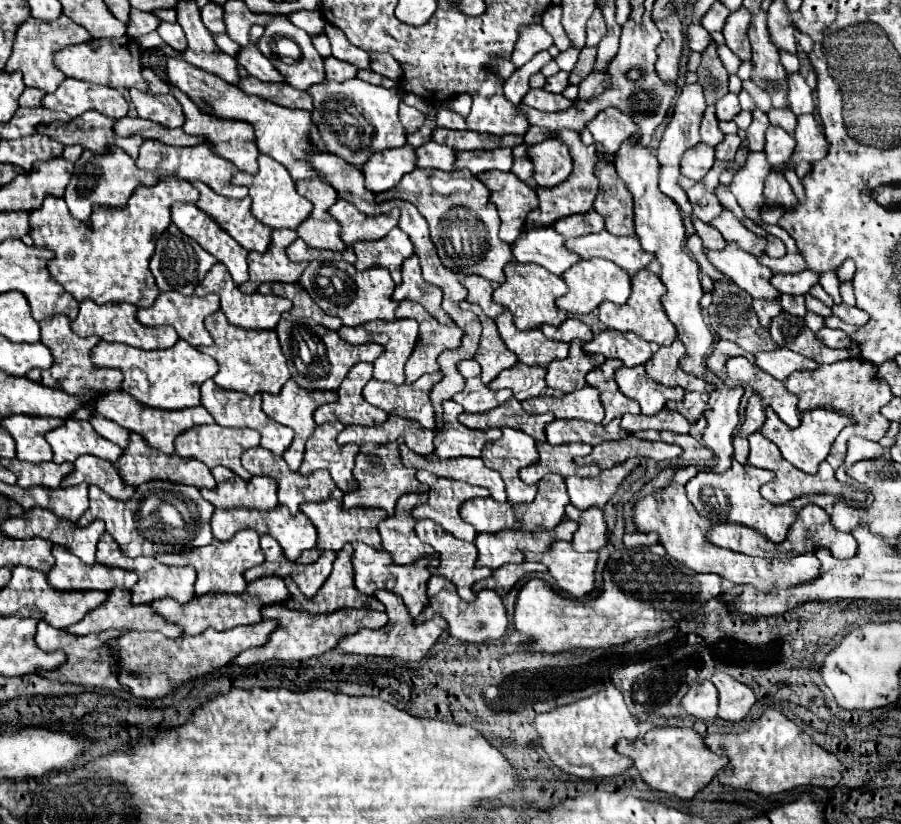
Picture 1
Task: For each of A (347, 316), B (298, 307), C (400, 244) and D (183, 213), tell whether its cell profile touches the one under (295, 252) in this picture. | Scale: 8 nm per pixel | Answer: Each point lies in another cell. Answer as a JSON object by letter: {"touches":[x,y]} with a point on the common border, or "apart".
{"A":{"touches":[331,260]},"B":"apart","C":{"touches":[354,254]},"D":"apart"}

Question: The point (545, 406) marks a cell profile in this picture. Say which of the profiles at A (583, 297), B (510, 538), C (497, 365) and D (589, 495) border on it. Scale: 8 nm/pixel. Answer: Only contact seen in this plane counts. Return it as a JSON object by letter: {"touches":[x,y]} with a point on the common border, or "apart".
{"A":"apart","B":"apart","C":"apart","D":"apart"}

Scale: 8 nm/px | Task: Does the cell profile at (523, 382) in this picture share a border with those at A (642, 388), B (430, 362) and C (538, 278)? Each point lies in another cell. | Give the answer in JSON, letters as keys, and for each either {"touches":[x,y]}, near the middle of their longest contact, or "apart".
{"A":"apart","B":"apart","C":"apart"}

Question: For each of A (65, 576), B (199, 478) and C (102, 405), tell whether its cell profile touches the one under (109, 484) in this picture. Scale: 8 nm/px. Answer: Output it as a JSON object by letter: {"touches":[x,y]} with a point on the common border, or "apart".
{"A":"apart","B":{"touches":[121,476]},"C":"apart"}

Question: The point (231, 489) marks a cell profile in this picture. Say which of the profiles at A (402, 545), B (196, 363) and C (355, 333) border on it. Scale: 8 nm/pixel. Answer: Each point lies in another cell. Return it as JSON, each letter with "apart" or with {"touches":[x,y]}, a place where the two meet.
{"A":"apart","B":"apart","C":"apart"}

